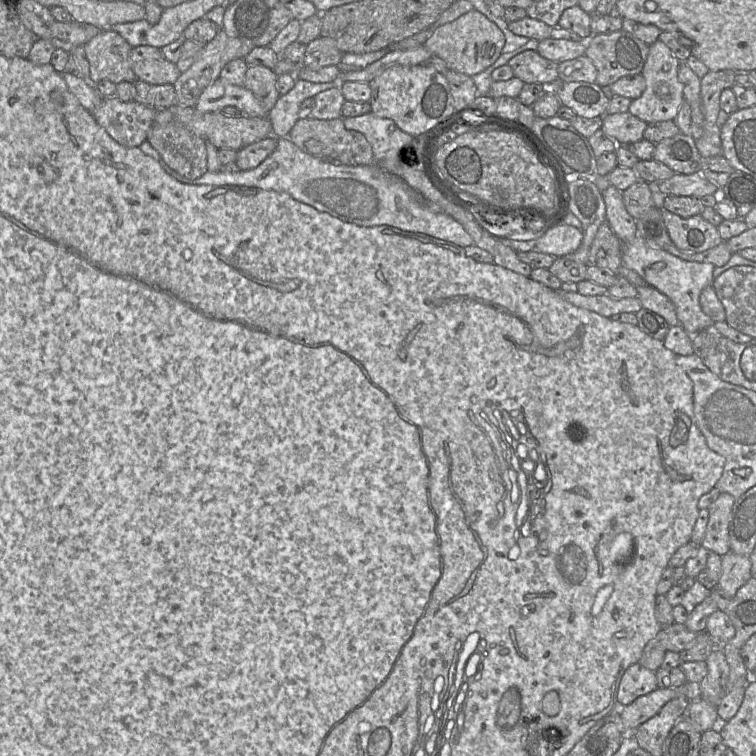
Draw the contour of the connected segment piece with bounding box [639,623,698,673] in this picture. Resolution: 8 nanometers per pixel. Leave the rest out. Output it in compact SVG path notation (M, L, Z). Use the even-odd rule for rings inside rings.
M673 623L670 626L664 627L647 643L639 660L639 664L656 673L660 669L667 652L683 651L694 642L697 636L698 634L690 631L684 624Z

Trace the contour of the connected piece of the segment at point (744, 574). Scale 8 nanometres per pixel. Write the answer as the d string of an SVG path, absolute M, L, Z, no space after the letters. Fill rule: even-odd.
M729 550L721 558L722 568L718 587L728 597L733 598L737 590L752 577L750 557Z

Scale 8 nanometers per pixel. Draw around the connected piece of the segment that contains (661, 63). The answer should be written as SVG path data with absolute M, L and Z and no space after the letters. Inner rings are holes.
M659 39L649 45L649 52L641 72L646 87L640 97L631 101L628 111L647 124L674 120L684 100L683 86L678 79L679 63L671 50Z

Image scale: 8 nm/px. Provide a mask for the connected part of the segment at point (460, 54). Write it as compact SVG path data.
M475 9L438 27L424 44L433 56L446 63L449 70L470 77L491 66L502 54L504 45L505 36L499 27Z

